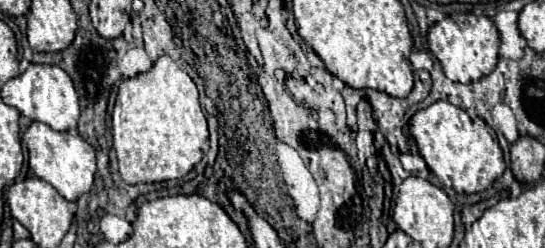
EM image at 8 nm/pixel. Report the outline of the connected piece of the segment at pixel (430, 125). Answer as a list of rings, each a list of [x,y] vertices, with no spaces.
[[[436,101],[430,107],[418,111],[408,125],[428,169],[442,185],[446,185],[450,179],[456,193],[482,193],[498,177],[502,177],[506,167],[502,149],[494,131],[481,118],[477,117],[473,121],[464,109],[448,101]]]

